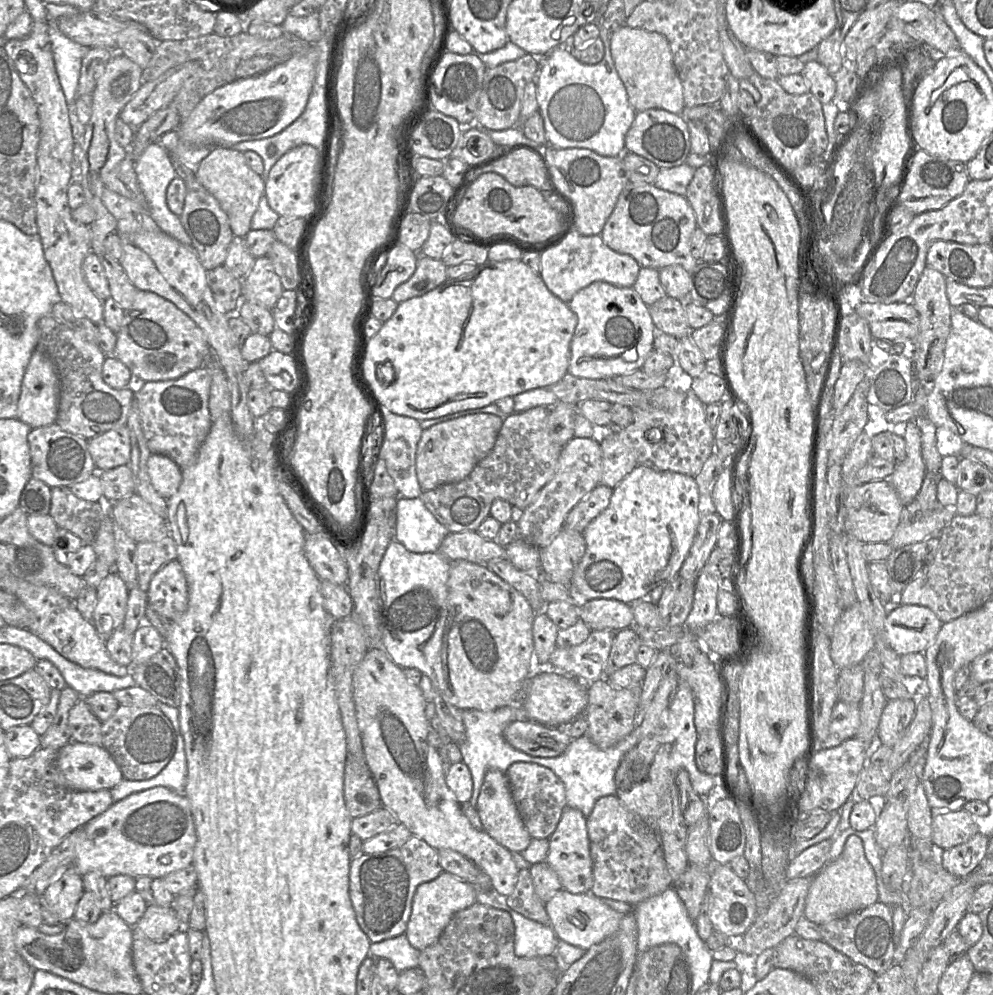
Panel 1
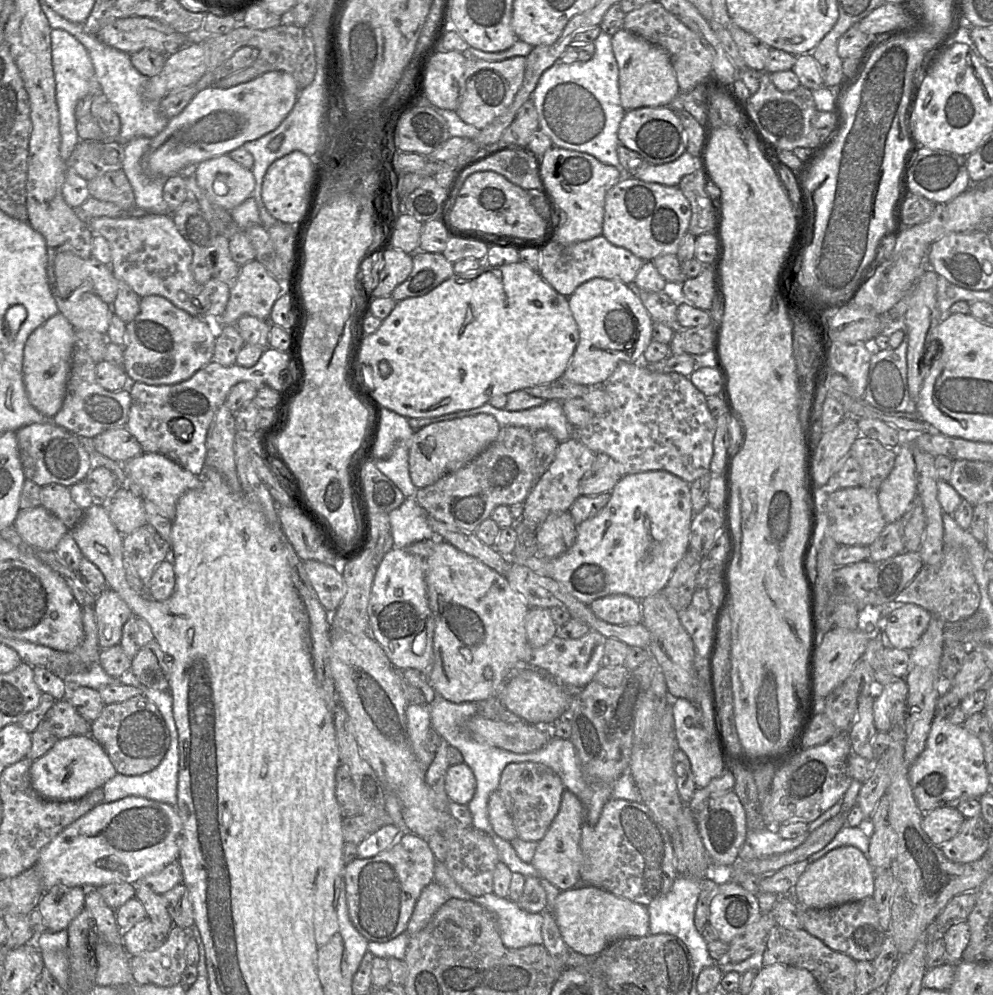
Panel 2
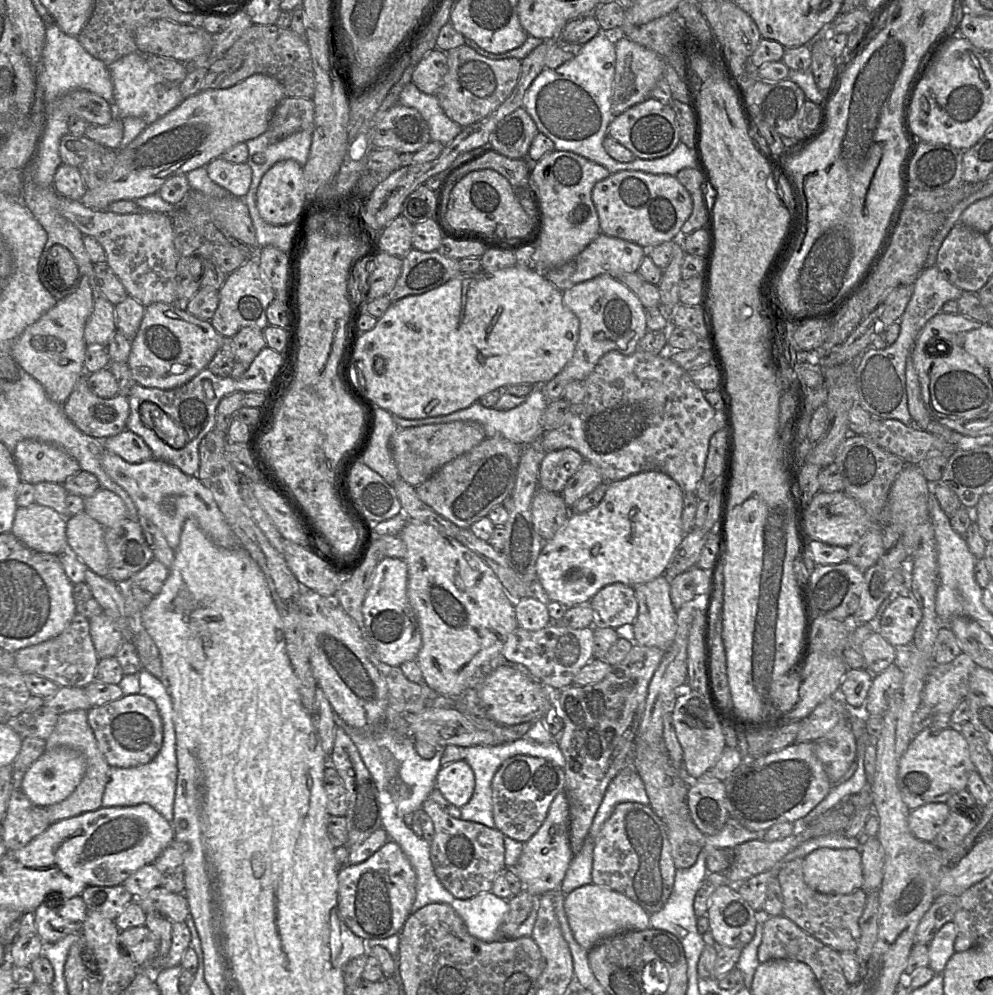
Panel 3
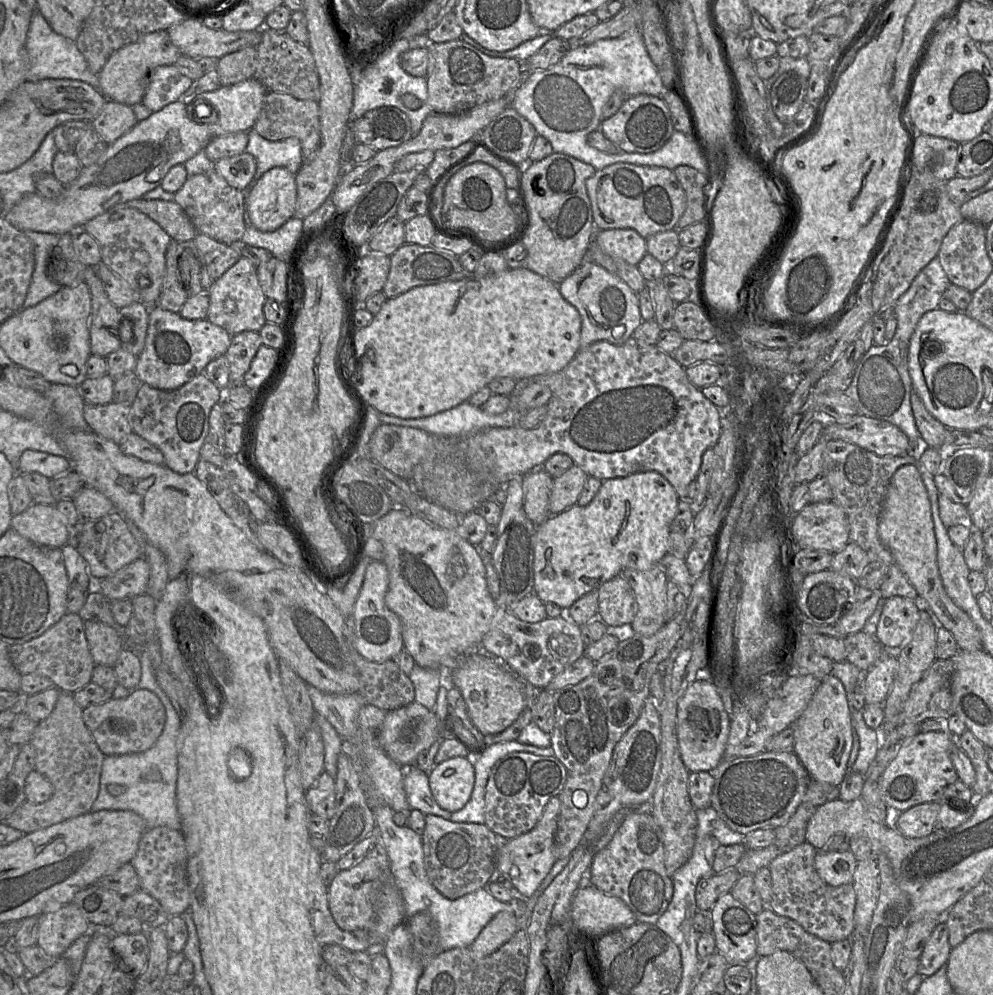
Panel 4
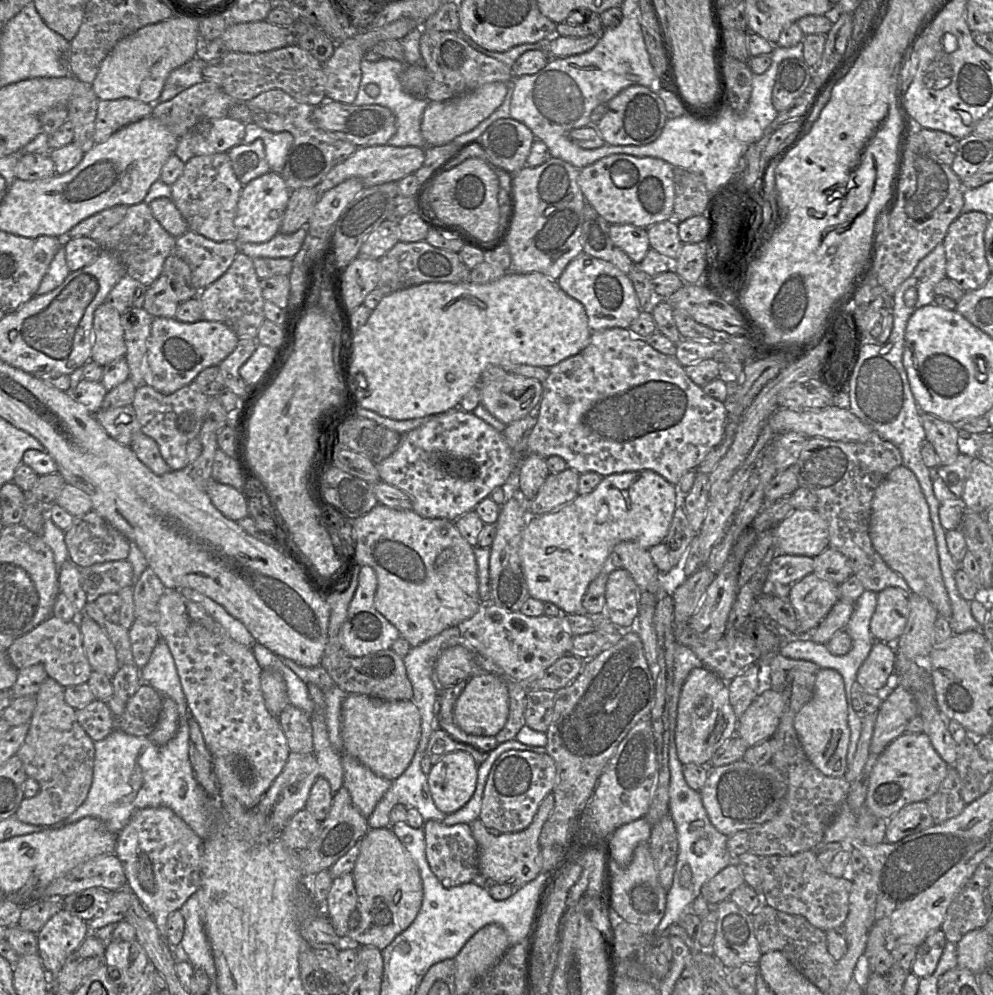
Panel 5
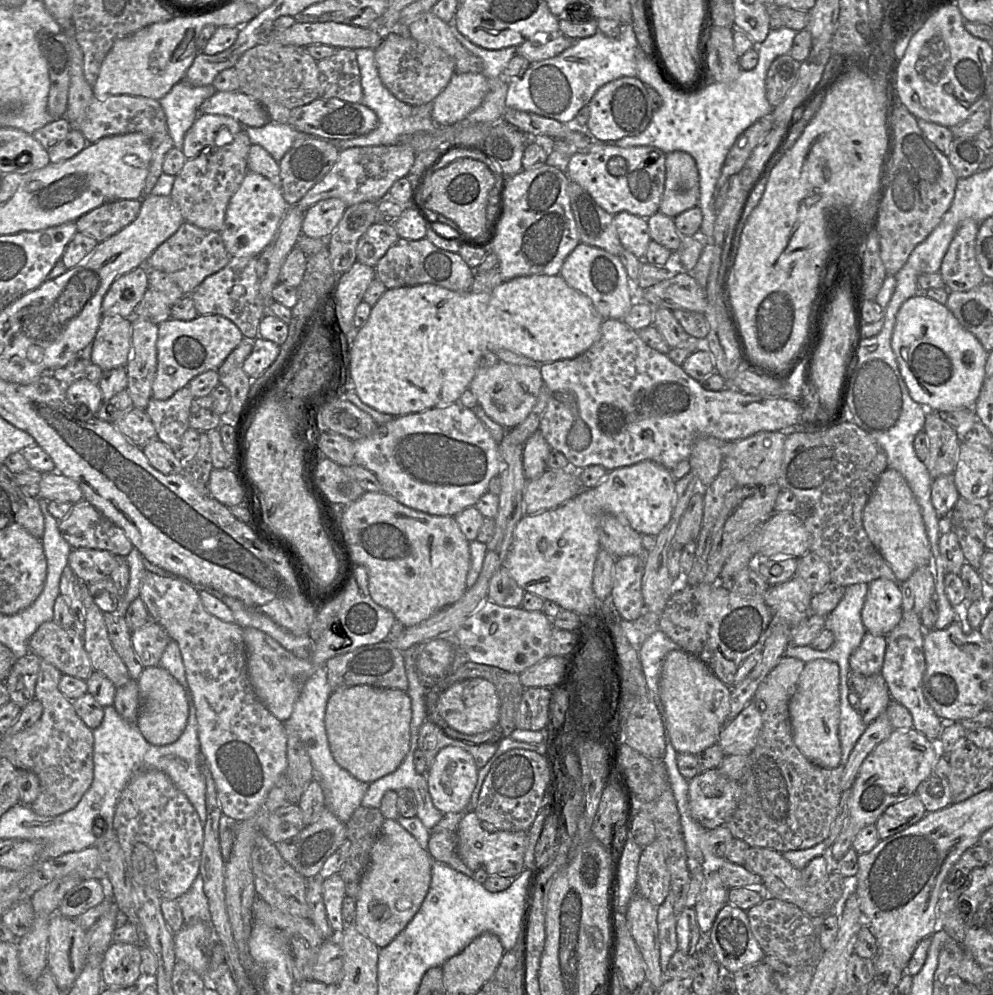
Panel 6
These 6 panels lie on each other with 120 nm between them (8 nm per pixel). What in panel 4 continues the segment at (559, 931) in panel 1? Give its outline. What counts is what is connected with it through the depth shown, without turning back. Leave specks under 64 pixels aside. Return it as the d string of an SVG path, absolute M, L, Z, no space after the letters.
M583 883L573 896L571 920L574 929L598 936L637 923L629 907L618 897Z

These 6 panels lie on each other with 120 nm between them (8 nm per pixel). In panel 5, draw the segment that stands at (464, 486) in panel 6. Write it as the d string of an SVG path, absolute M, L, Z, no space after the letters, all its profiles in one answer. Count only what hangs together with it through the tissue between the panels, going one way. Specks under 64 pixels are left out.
M458 409L454 413L436 414L427 423L402 434L397 449L376 464L380 480L408 494L412 510L425 518L444 518L455 521L461 515L475 510L478 503L492 490L502 486L521 464L518 456L508 445L503 433L474 415Z

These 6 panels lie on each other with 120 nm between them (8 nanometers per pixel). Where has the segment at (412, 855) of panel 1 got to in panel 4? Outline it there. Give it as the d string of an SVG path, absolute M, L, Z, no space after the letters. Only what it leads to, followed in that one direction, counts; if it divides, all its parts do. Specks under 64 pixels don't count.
M377 842L358 864L338 872L328 887L328 905L335 922L342 930L354 932L373 928L373 897L382 881L388 877L391 877L390 860L381 842Z

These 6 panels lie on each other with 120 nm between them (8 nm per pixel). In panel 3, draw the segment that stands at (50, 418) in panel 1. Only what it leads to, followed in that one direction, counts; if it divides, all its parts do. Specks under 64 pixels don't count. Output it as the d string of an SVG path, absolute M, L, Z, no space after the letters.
M84 277L78 289L44 313L14 340L11 356L17 365L36 379L54 402L63 405L77 381L84 375L87 344L84 340L85 324L93 309L93 293Z

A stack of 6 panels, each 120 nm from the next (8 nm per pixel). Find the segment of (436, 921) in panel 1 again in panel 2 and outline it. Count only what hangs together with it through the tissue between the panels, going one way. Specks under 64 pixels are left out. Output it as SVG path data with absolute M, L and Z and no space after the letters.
M435 881L428 884L421 892L405 933L409 936L422 930L437 910L451 897L446 889Z

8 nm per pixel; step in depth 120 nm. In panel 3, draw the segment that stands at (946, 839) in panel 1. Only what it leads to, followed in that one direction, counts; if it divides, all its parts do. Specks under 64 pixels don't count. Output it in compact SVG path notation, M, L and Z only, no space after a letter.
M945 802L928 803L911 810L908 826L911 833L925 842L932 842L952 810Z

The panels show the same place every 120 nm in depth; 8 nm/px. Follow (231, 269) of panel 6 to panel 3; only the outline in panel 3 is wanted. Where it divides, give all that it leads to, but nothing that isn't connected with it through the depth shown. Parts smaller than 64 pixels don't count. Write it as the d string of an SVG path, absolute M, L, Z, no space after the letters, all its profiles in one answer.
M248 258L242 266L228 274L218 291L219 304L210 322L223 337L233 337L245 327L264 330L269 325L266 313L276 293L255 258Z

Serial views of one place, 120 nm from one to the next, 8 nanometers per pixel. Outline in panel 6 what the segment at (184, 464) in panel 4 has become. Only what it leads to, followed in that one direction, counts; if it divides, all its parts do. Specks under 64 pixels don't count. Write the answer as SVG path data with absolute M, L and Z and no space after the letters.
M186 386L167 400L150 399L145 412L156 431L156 439L175 453L181 448L182 436L189 426L190 407L194 400Z

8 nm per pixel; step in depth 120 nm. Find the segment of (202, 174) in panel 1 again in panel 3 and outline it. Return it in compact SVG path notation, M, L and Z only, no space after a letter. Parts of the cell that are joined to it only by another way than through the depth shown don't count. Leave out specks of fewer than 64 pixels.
M222 157L206 165L210 179L231 195L244 198L252 182L252 168L247 162L231 163Z

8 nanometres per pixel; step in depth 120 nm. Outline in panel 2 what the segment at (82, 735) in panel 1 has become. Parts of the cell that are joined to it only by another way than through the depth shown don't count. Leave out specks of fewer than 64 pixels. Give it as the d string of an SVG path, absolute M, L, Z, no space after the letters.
M66 698L53 704L44 721L50 724L50 730L58 739L90 733L91 722L85 720Z

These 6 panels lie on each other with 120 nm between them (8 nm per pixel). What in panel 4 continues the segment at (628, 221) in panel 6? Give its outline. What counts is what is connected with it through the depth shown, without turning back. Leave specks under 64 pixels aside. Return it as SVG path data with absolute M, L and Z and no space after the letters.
M630 228L596 230L594 240L604 253L635 266L647 253L646 239Z

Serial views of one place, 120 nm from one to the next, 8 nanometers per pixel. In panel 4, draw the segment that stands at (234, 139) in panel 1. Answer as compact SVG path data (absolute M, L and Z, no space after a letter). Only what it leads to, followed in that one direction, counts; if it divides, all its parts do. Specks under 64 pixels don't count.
M245 80L230 86L220 86L215 91L197 95L190 104L173 102L147 119L139 121L129 132L108 145L105 153L91 166L82 168L78 178L65 187L61 199L48 199L34 192L24 196L11 210L1 215L20 231L55 235L73 234L94 217L118 205L141 199L143 195L160 186L168 171L177 164L184 164L204 150L214 138L240 131L248 132L254 127L262 109L267 89L257 80Z

